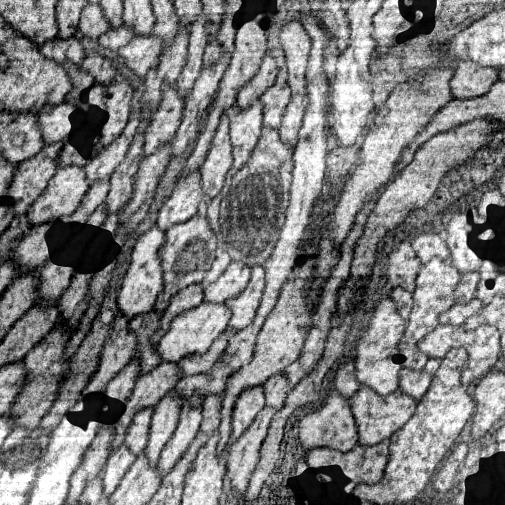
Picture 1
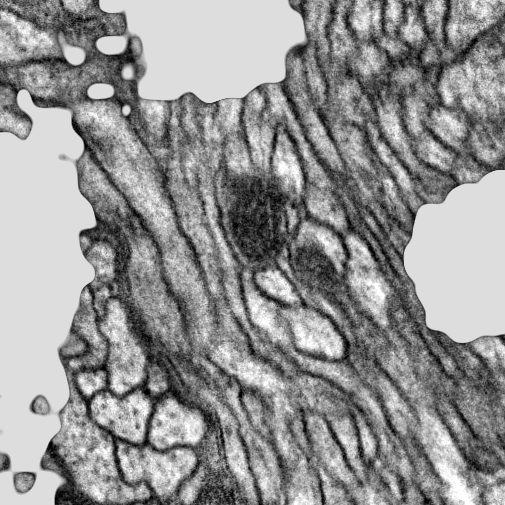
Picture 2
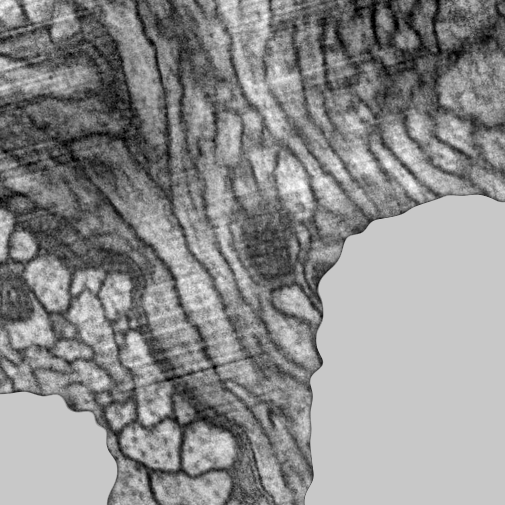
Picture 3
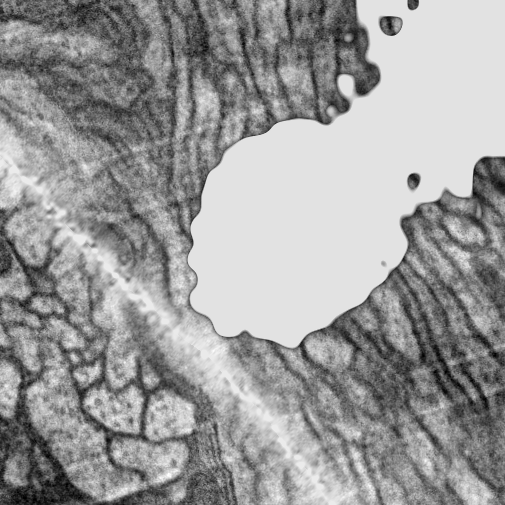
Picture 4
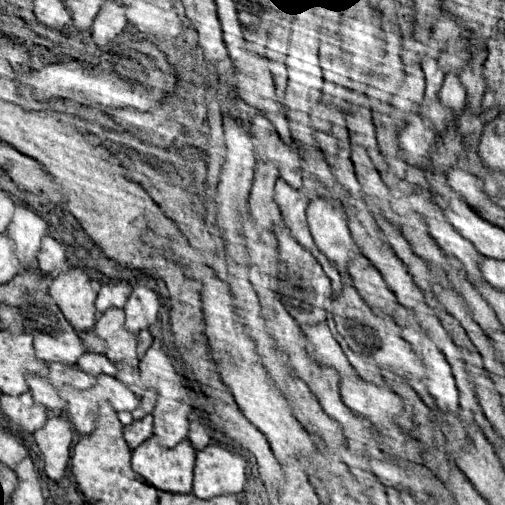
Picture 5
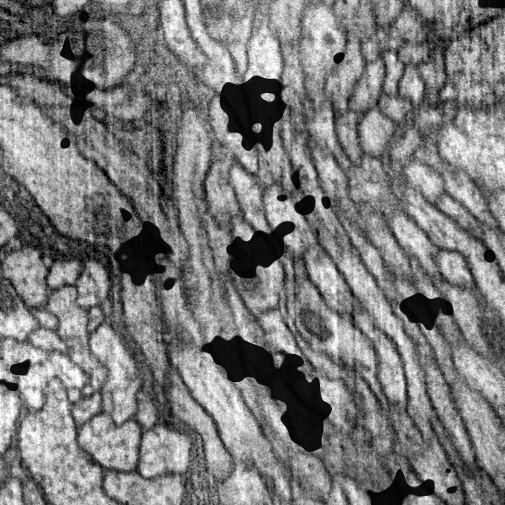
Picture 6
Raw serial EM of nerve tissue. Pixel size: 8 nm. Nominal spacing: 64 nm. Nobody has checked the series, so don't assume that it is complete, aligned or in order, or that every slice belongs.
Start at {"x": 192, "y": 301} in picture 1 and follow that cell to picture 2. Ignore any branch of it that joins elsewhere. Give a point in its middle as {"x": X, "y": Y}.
{"x": 332, "y": 311}

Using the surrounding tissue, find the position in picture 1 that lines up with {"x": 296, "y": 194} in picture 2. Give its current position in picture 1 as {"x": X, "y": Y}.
{"x": 208, "y": 194}

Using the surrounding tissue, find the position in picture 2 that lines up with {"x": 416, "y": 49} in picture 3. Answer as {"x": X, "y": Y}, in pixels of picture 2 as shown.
{"x": 423, "y": 47}

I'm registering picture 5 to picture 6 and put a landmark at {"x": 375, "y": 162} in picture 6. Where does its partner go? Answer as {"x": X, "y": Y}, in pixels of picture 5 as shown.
{"x": 418, "y": 174}

